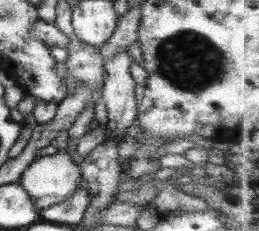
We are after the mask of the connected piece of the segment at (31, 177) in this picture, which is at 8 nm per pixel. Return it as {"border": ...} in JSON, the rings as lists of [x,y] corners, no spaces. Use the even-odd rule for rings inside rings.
{"border":[[[66,153],[36,157],[21,173],[17,183],[38,210],[68,199],[74,189],[82,189],[82,175]]]}

